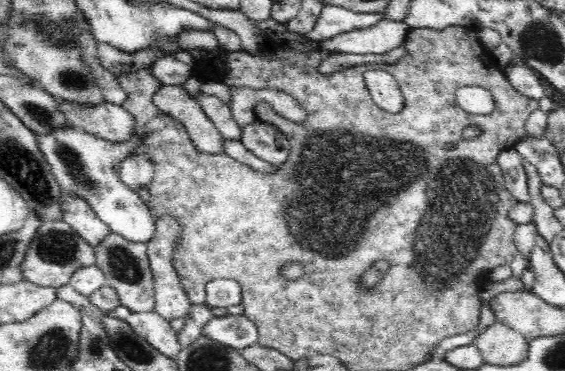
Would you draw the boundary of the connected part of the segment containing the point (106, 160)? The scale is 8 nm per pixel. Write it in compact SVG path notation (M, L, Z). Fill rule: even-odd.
M68 126L56 128L52 134L46 136L36 134L36 137L40 141L40 151L46 157L62 190L88 201L98 219L102 220L112 233L138 243L147 244L154 239L156 221L147 204L142 201L139 193L128 189L118 176L121 162L138 144L142 144L142 135L134 133L126 142L110 142L85 130L75 130Z

